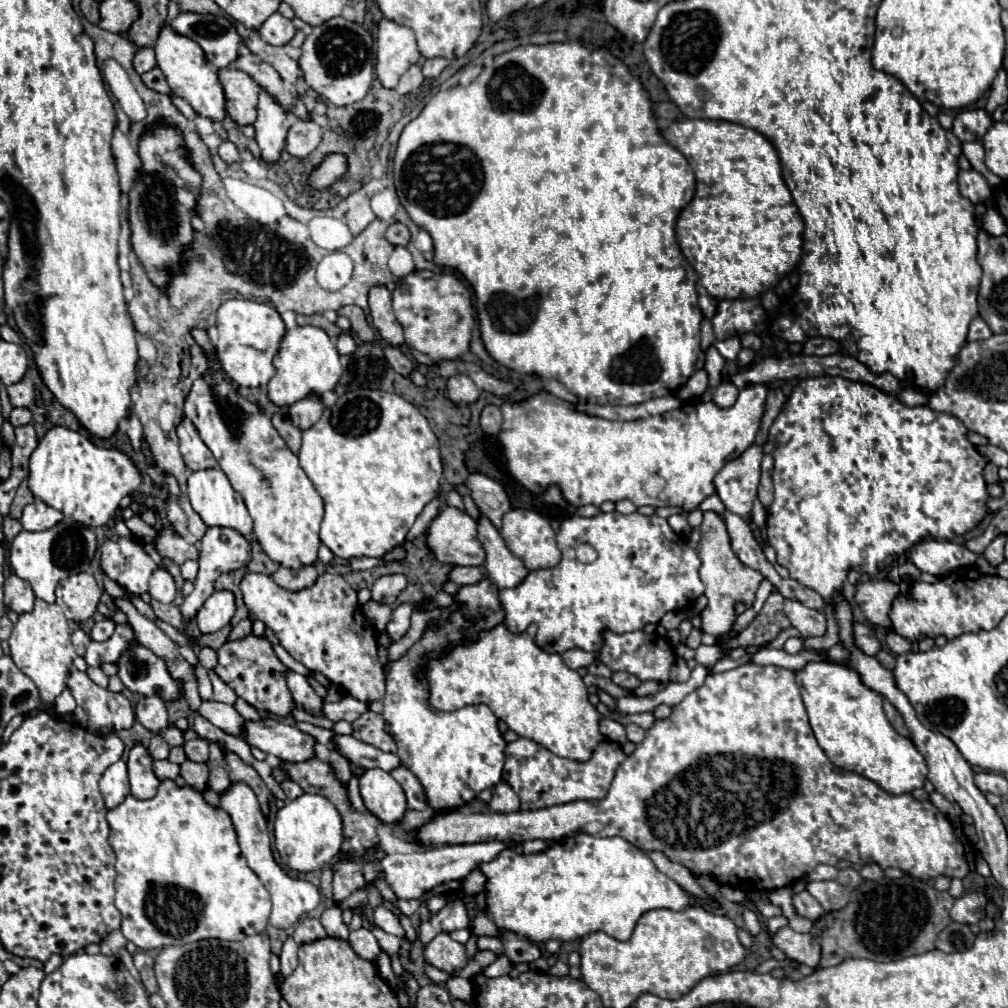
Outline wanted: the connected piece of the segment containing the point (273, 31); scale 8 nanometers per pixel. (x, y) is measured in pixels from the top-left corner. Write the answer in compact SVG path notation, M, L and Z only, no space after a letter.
M272 14L262 26L260 26L260 36L268 42L268 44L272 44L272 46L284 46L284 44L288 44L292 38L294 38L294 34L296 34L296 28L294 28L294 24L288 20L288 18L284 18L282 14Z

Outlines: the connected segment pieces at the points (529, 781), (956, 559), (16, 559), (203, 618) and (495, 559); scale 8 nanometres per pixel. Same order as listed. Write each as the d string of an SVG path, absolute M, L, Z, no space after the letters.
M518 738L516 742L510 742L506 746L506 764L504 764L502 778L520 796L520 810L548 808L556 804L574 802L574 800L602 800L608 794L616 768L622 764L624 758L626 756L620 750L620 744L610 740L598 744L596 752L588 762L576 762L570 758L556 756L544 746L528 738Z
M922 540L910 548L910 560L928 574L946 576L962 566L976 564L978 554L970 552L964 544L950 540Z
M62 520L60 524L44 532L22 530L10 544L10 566L18 578L30 582L36 598L44 602L54 602L56 584L64 576L70 576L72 572L84 572L90 566L94 554L96 554L94 532L88 530L88 526L84 524Z
M216 590L204 602L204 608L200 608L200 612L196 614L198 628L204 634L218 632L218 630L222 630L232 620L234 612L236 612L234 594L230 590Z
M480 518L478 532L480 532L480 542L484 544L486 550L484 568L488 572L488 578L500 590L518 586L528 576L528 568L524 566L524 562L508 550L504 538L496 528L492 528L492 524L488 524L488 520Z

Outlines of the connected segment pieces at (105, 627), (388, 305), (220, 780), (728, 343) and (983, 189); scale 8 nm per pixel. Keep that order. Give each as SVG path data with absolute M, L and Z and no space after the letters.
M104 618L104 620L100 620L100 622L94 624L94 628L92 628L92 632L90 632L90 638L92 638L92 640L98 640L98 642L108 640L108 638L112 636L112 632L114 632L114 626L116 626L116 624L114 624L112 620Z
M388 288L370 290L370 316L374 328L380 332L384 344L400 348L404 346L404 332L392 310L392 294Z
M210 742L210 760L208 760L209 768L209 787L217 793L226 790L230 785L229 774L224 764L224 756L222 756L222 748L218 742Z
M734 336L732 340L716 340L714 342L714 348L726 358L726 360L736 360L738 352L740 352L740 338Z
M974 168L960 170L960 174L958 174L958 186L960 186L960 192L968 200L972 200L972 204L980 204L980 202L986 202L990 198L990 184Z

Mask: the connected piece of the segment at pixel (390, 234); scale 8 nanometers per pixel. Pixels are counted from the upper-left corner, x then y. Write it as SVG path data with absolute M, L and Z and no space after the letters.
M400 222L390 224L388 230L386 230L386 240L392 246L406 246L410 242L410 230L408 230L408 226L404 226Z

